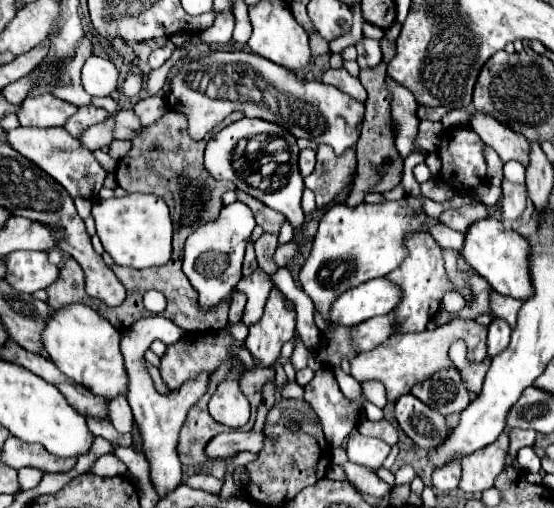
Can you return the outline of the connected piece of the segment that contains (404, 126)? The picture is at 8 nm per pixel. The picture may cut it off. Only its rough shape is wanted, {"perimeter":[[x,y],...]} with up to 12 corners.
{"perimeter":[[386,84],[394,96],[392,116],[398,124],[396,148],[406,158],[418,150],[418,104],[410,90]]}

